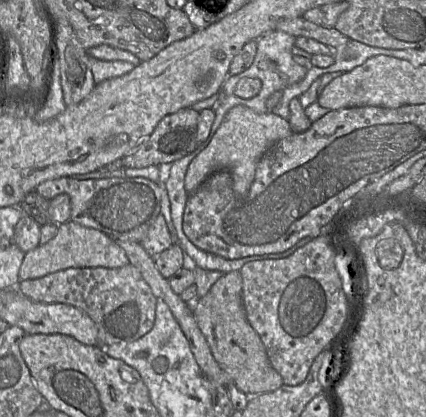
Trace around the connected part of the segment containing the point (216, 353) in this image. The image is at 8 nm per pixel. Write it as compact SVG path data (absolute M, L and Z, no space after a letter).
M240 271L224 274L203 298L194 303L194 316L217 363L232 378L237 388L250 397L273 392L284 383L280 374L271 365L259 335L247 320L242 300L242 286Z

